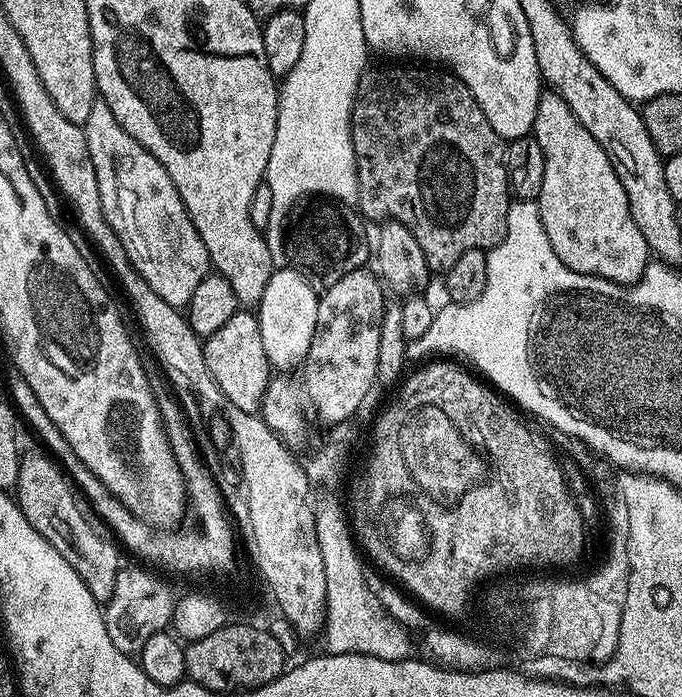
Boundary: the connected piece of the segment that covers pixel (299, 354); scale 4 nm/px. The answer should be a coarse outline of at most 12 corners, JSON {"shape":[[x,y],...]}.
{"shape":[[291,266],[260,299],[262,350],[299,369],[318,322],[317,289]]}

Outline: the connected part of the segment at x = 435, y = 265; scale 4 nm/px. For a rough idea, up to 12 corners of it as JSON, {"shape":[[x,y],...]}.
{"shape":[[365,74],[360,212],[433,273],[497,248],[505,141],[458,77]]}

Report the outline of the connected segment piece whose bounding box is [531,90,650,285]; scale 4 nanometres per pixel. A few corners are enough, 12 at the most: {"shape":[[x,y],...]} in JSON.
{"shape":[[541,95],[538,203],[554,254],[635,284],[650,262],[606,150]]}

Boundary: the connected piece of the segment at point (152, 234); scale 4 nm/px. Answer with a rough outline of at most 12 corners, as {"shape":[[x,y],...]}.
{"shape":[[97,98],[82,126],[132,269],[183,309],[210,274],[170,174]]}

